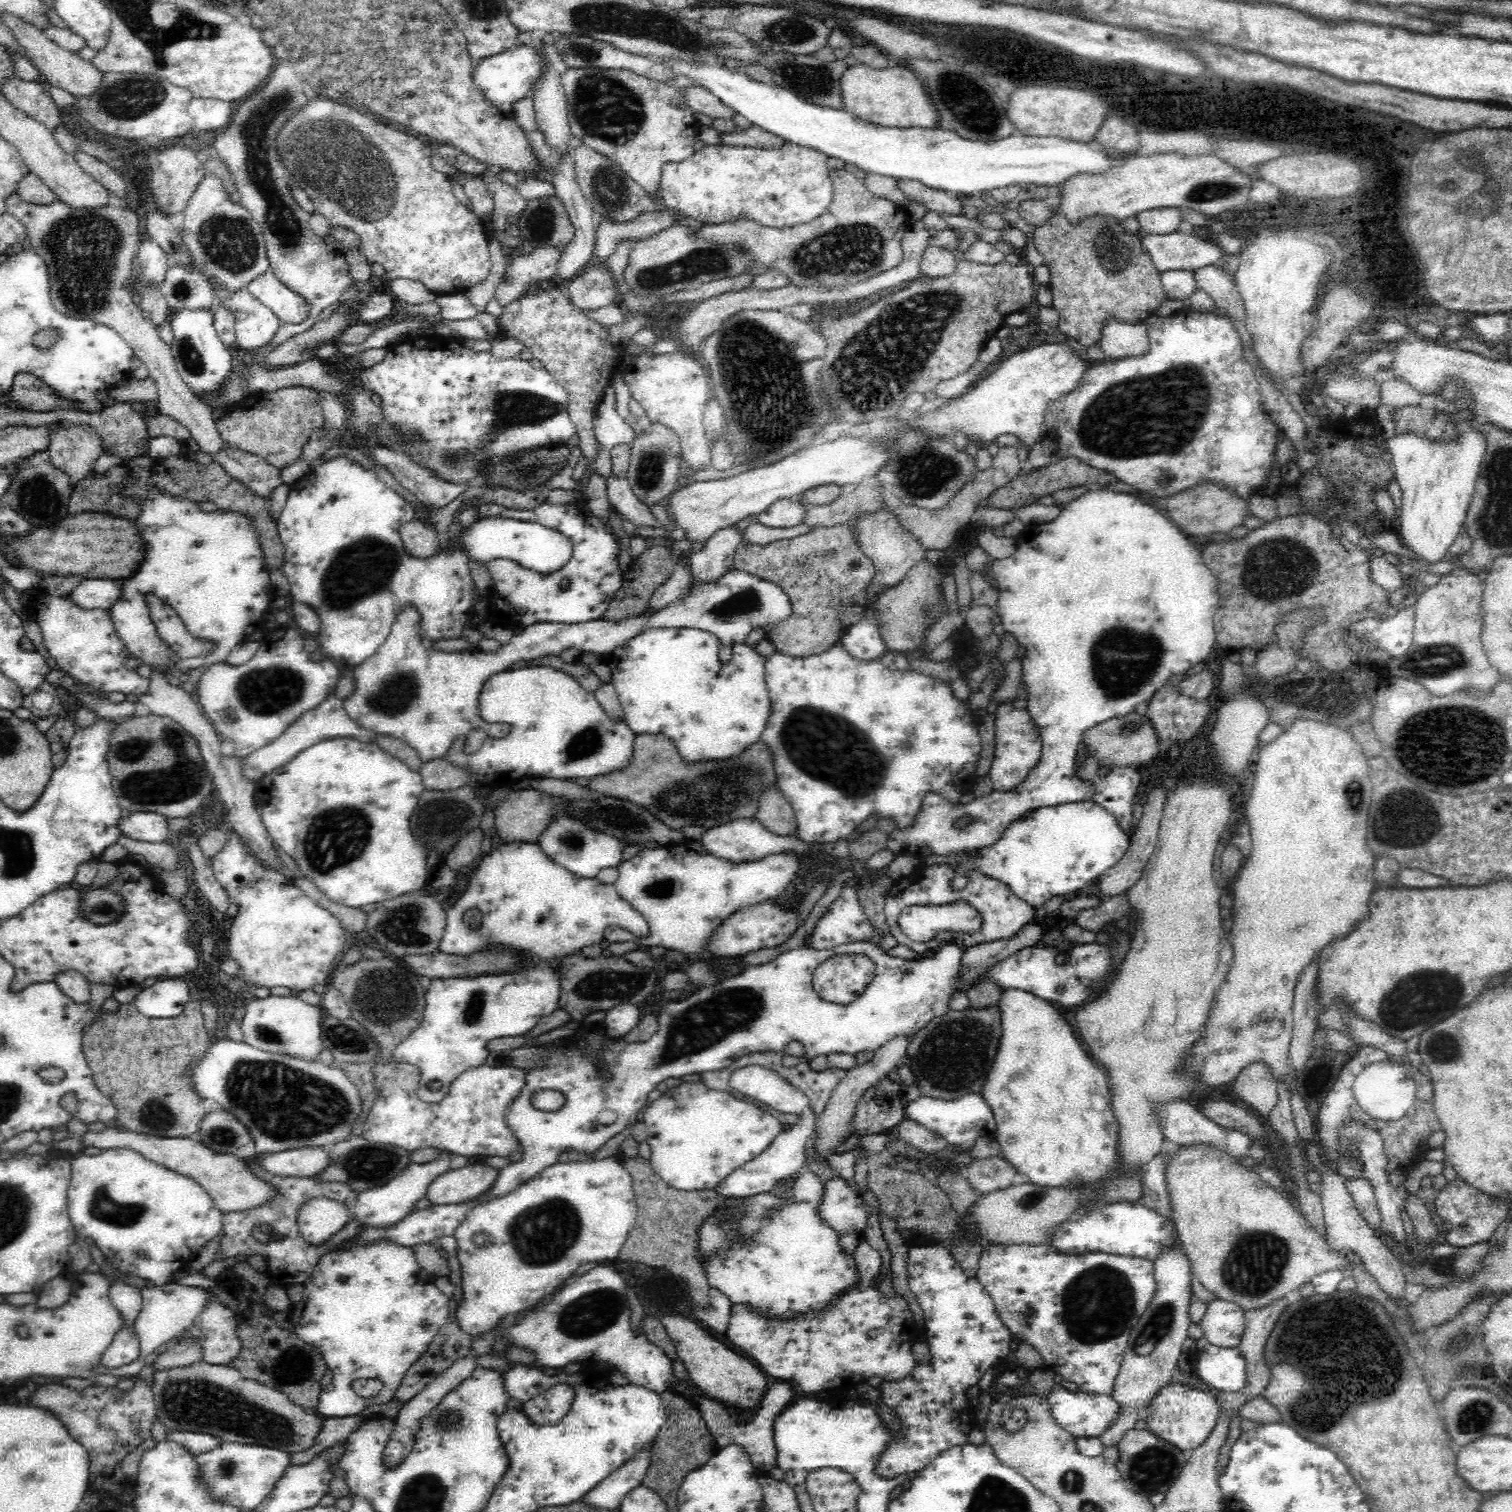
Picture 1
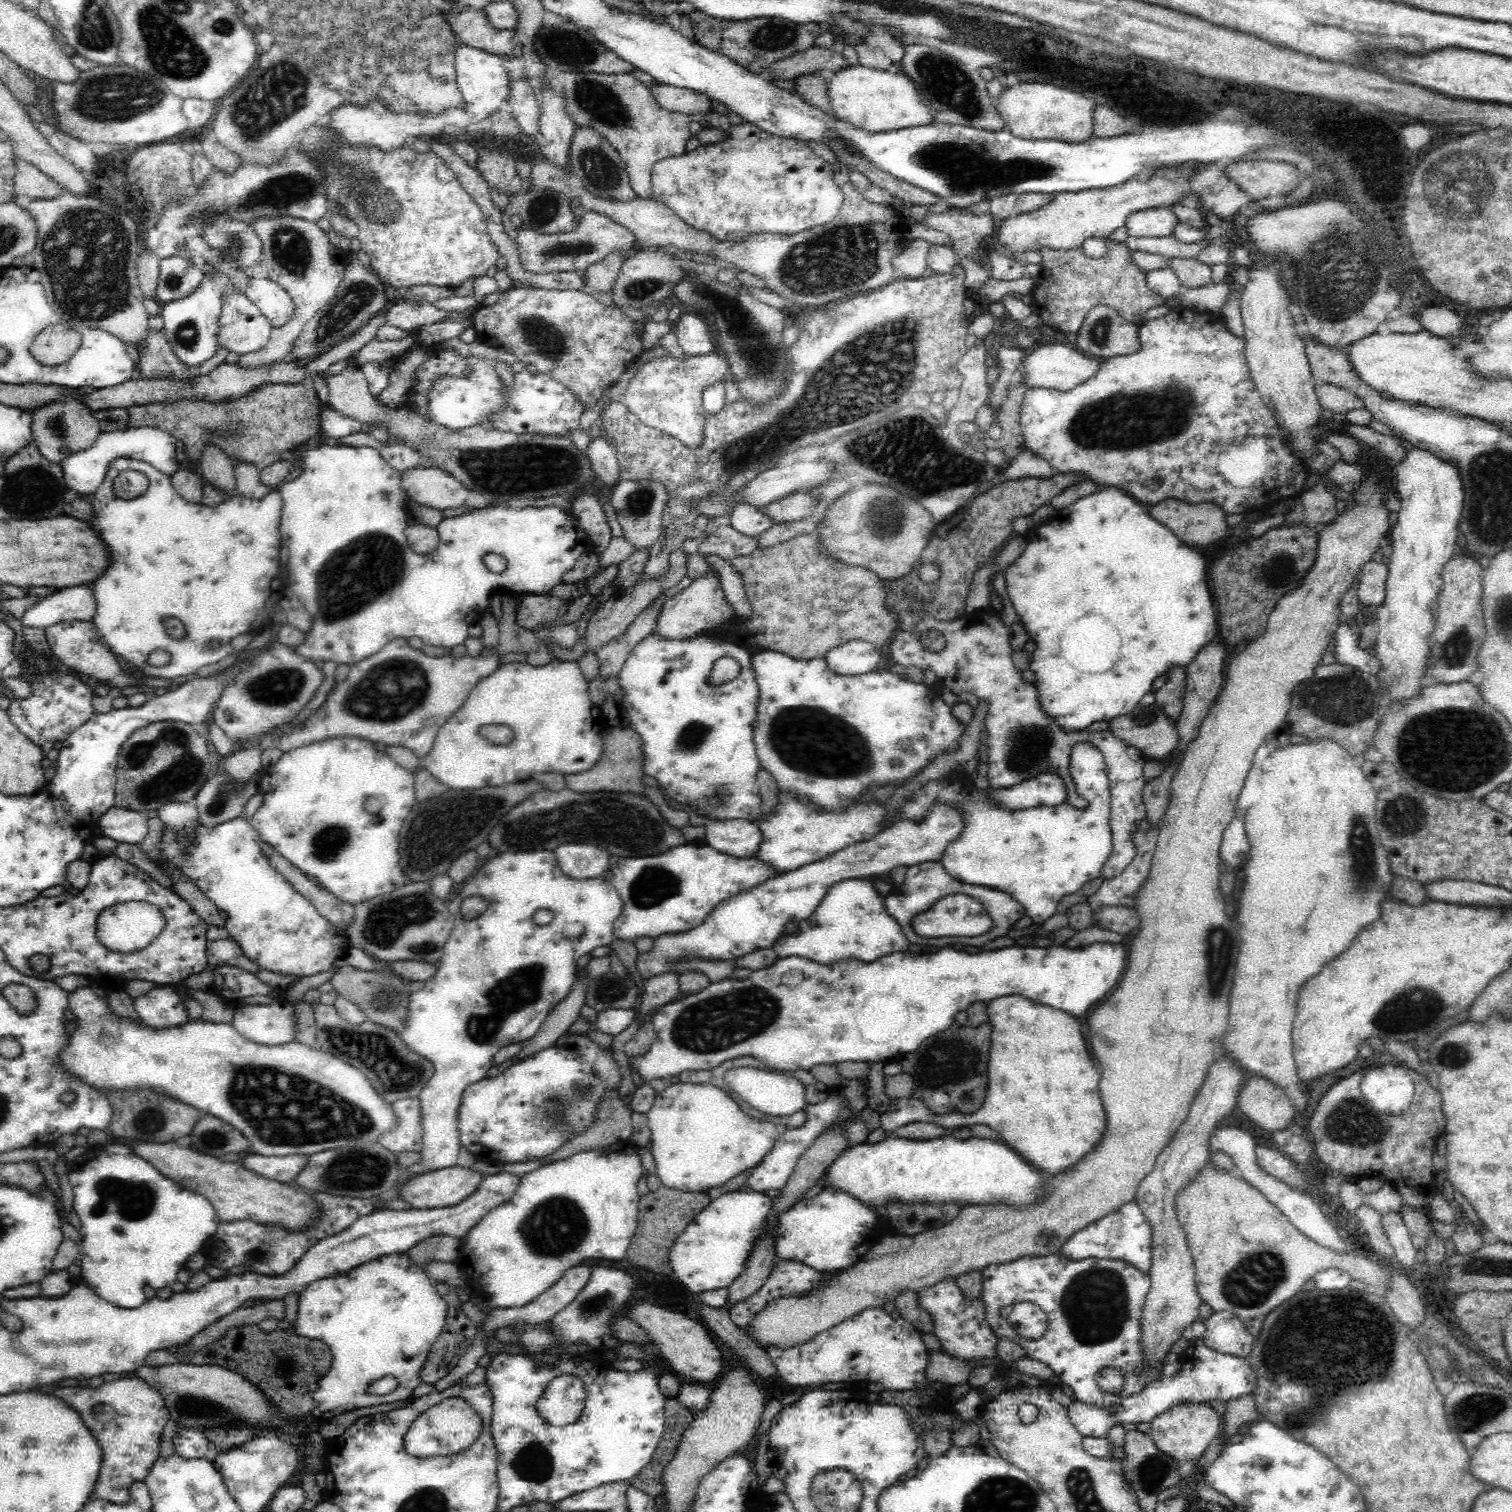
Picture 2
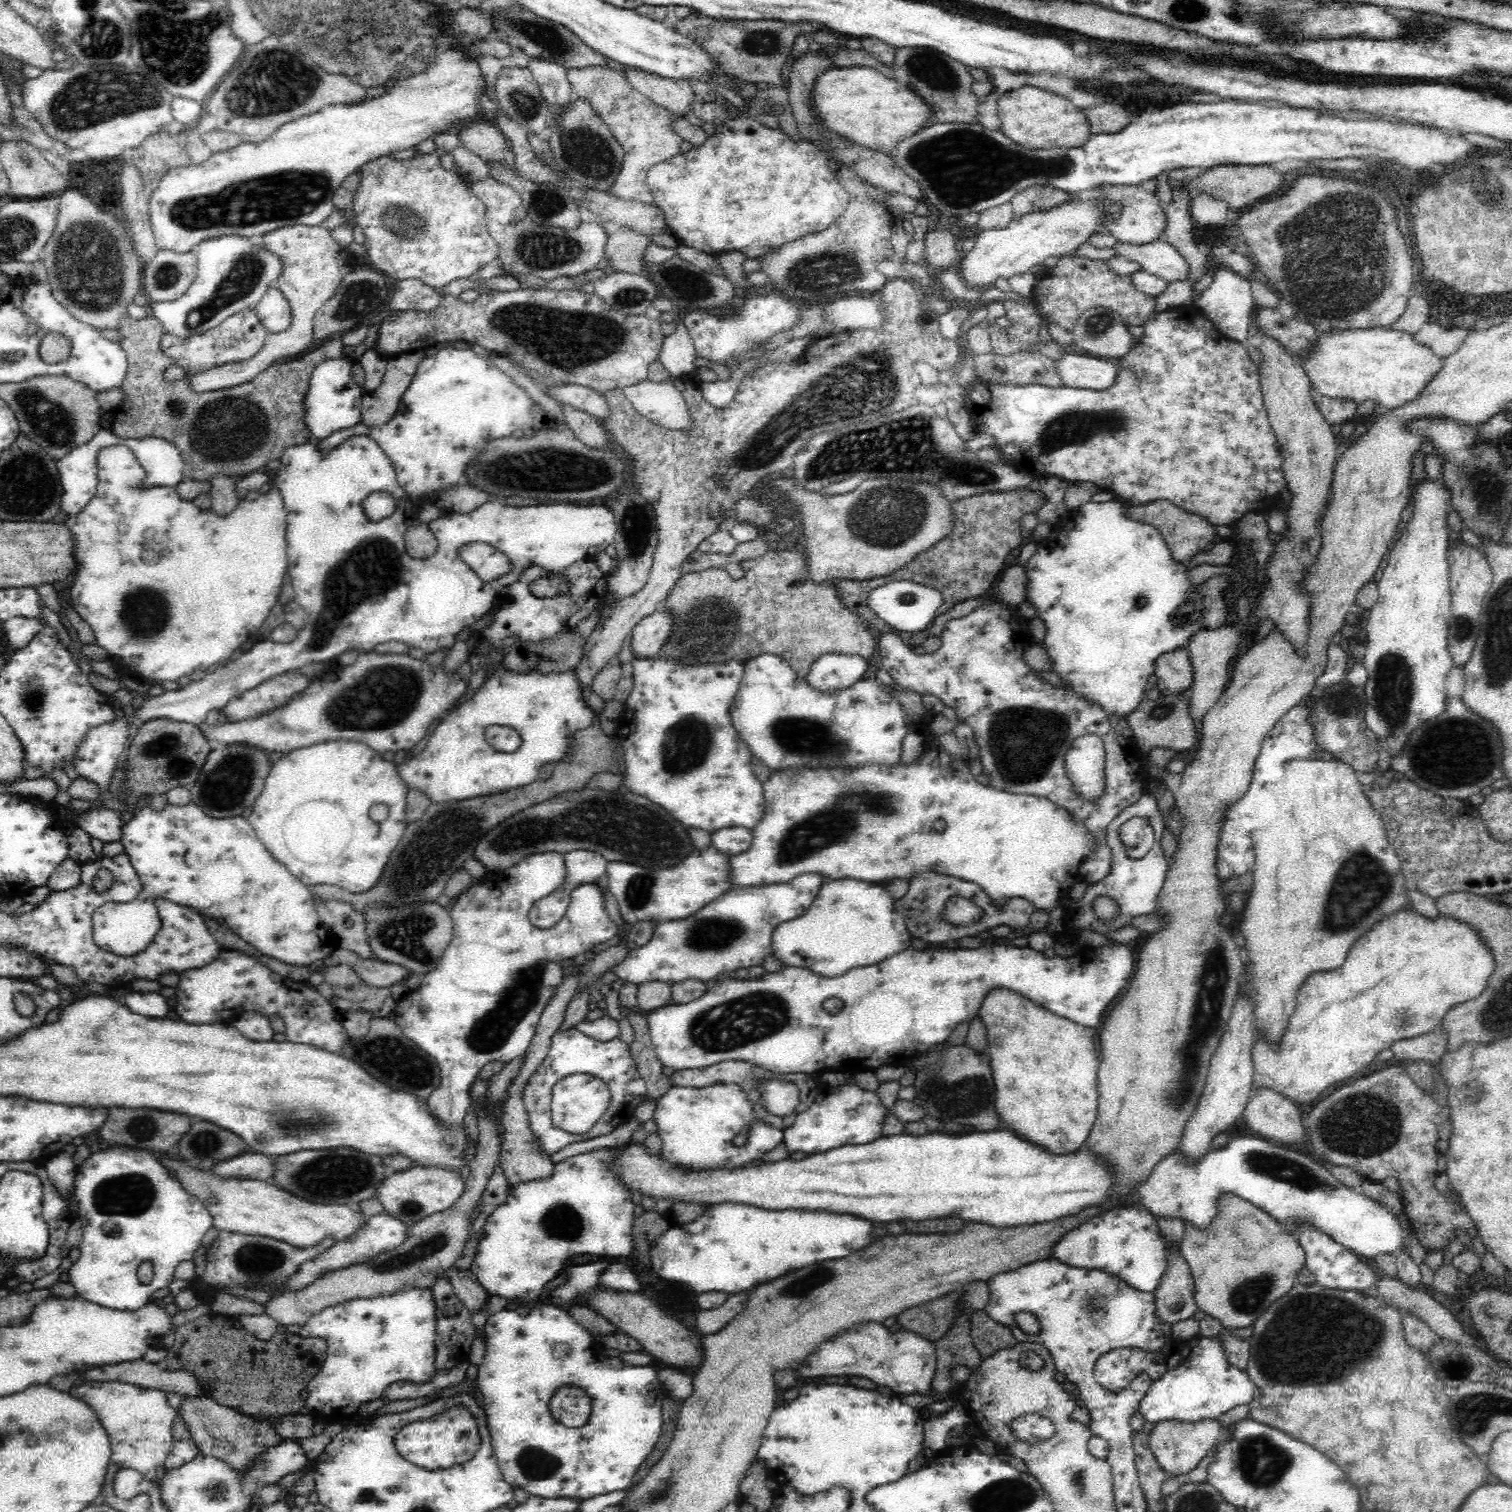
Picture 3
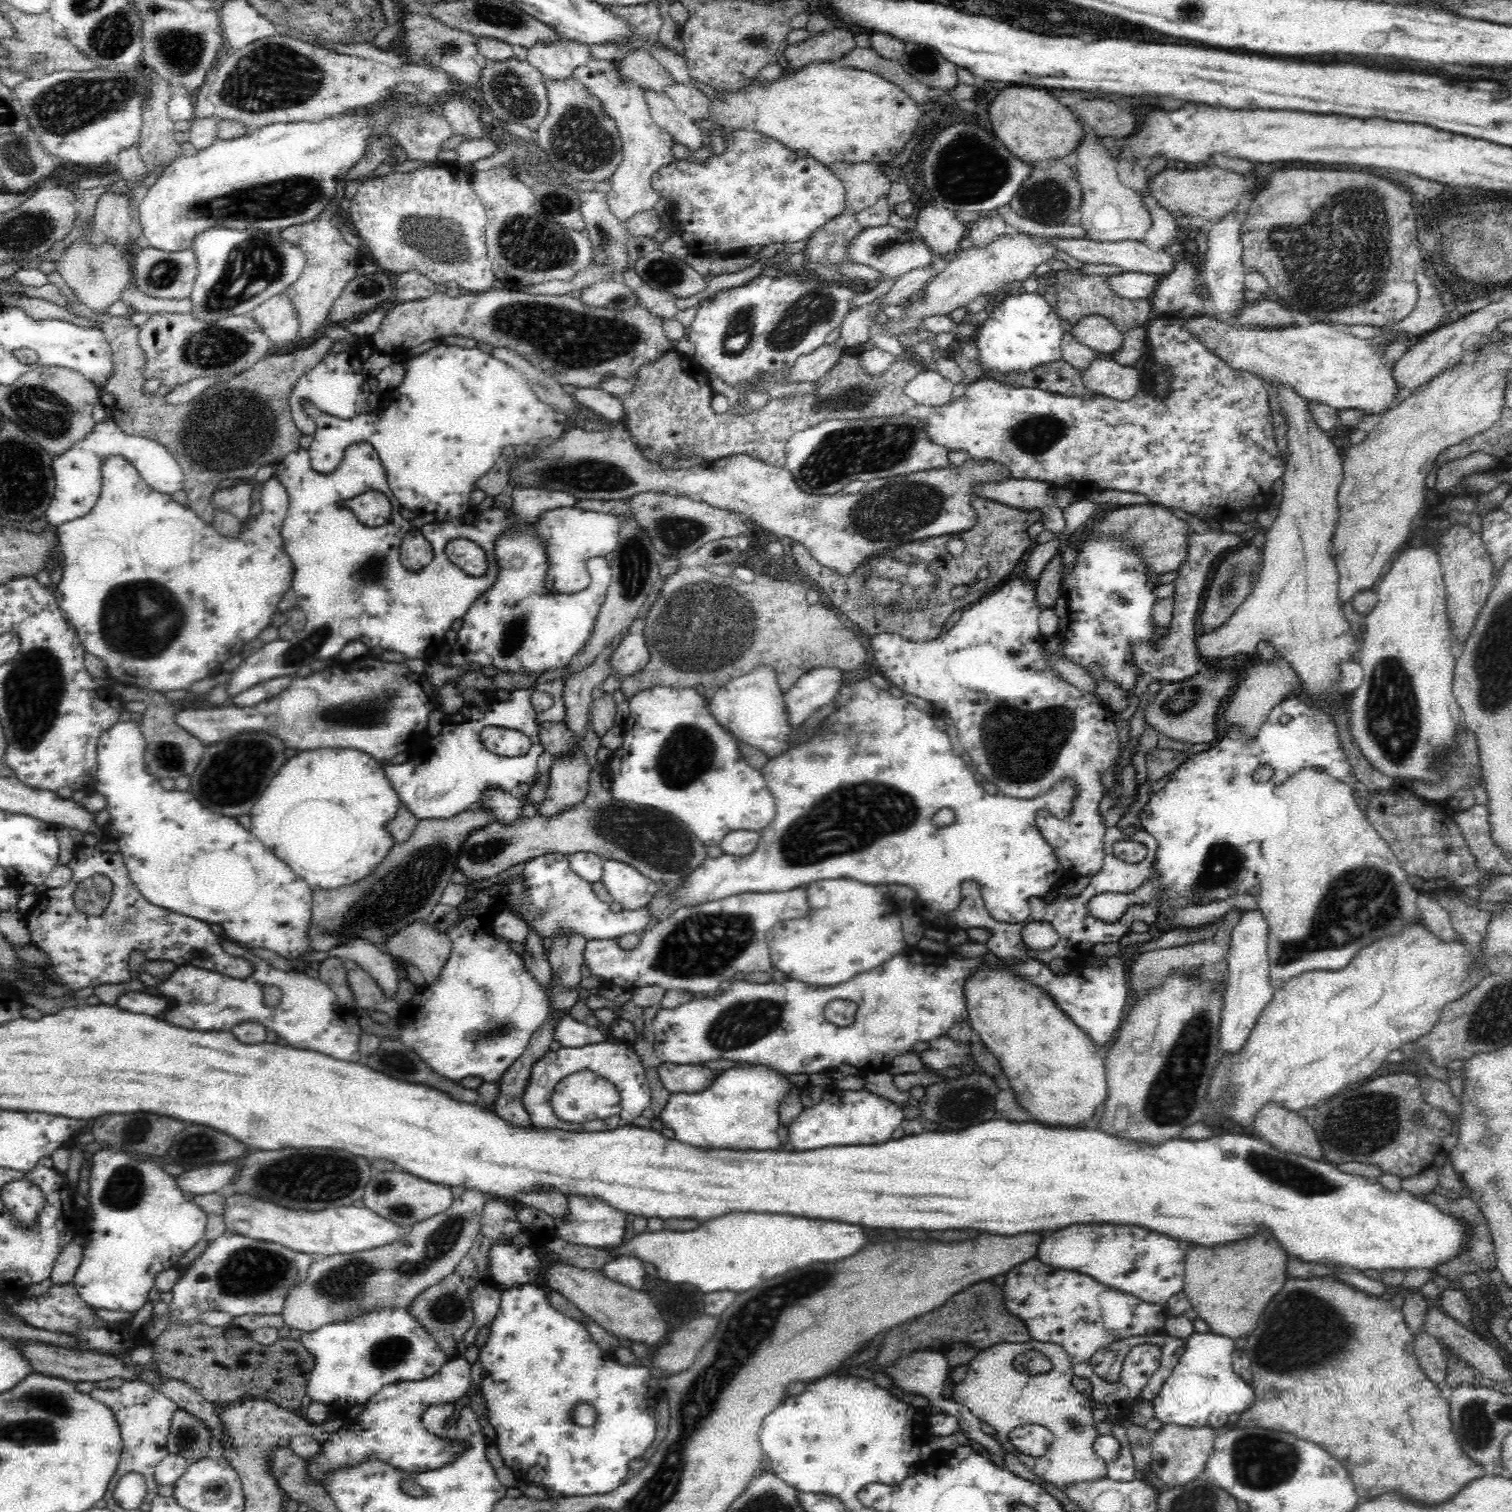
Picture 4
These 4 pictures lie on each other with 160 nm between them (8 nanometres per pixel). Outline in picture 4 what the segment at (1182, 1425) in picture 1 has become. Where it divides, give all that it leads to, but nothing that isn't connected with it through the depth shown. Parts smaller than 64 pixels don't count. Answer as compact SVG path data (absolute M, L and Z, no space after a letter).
M1164 1425L1153 1433L1151 1442L1152 1474L1160 1479L1165 1489L1182 1486L1194 1480L1200 1473L1204 1472L1206 1466L1211 1463L1211 1453L1213 1452L1214 1440L1218 1431L1214 1432L1212 1427L1184 1427L1176 1425Z

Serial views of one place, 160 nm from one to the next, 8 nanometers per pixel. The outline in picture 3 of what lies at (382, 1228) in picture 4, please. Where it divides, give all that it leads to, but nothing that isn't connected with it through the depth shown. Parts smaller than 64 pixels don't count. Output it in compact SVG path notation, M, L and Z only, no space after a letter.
M186 1162L180 1166L180 1174L174 1176L181 1185L196 1198L203 1202L213 1218L213 1226L218 1231L232 1231L243 1235L262 1235L262 1237L280 1239L282 1242L290 1243L293 1247L313 1247L320 1244L326 1237L332 1239L332 1244L345 1241L353 1237L368 1218L359 1210L353 1210L350 1204L340 1206L324 1206L324 1204L310 1204L306 1199L300 1199L292 1193L288 1193L280 1186L268 1181L248 1178L214 1178L210 1172L194 1170Z

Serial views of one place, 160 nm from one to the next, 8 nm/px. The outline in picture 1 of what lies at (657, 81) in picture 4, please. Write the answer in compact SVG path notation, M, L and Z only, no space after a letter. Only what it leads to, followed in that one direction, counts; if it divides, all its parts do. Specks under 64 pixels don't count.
M696 84L682 89L686 101L684 105L692 112L701 112L707 114L712 119L730 119L734 110L724 105L716 95L712 95L708 89L698 87Z

